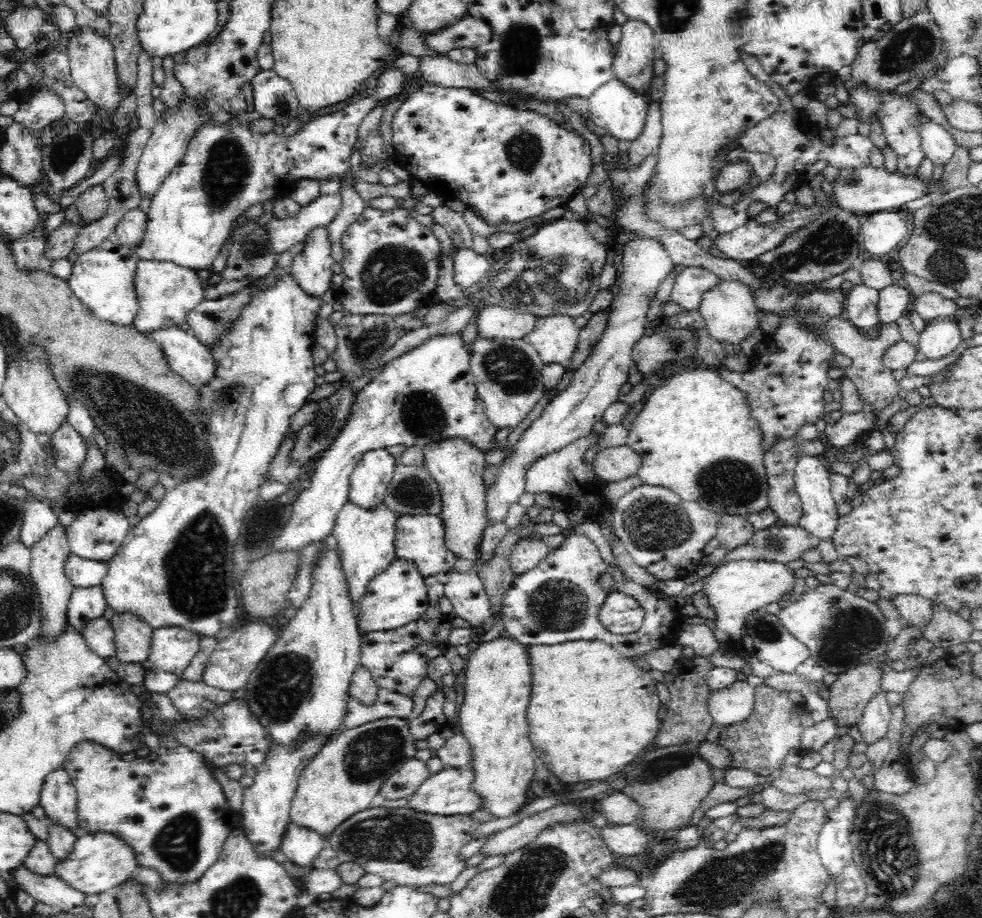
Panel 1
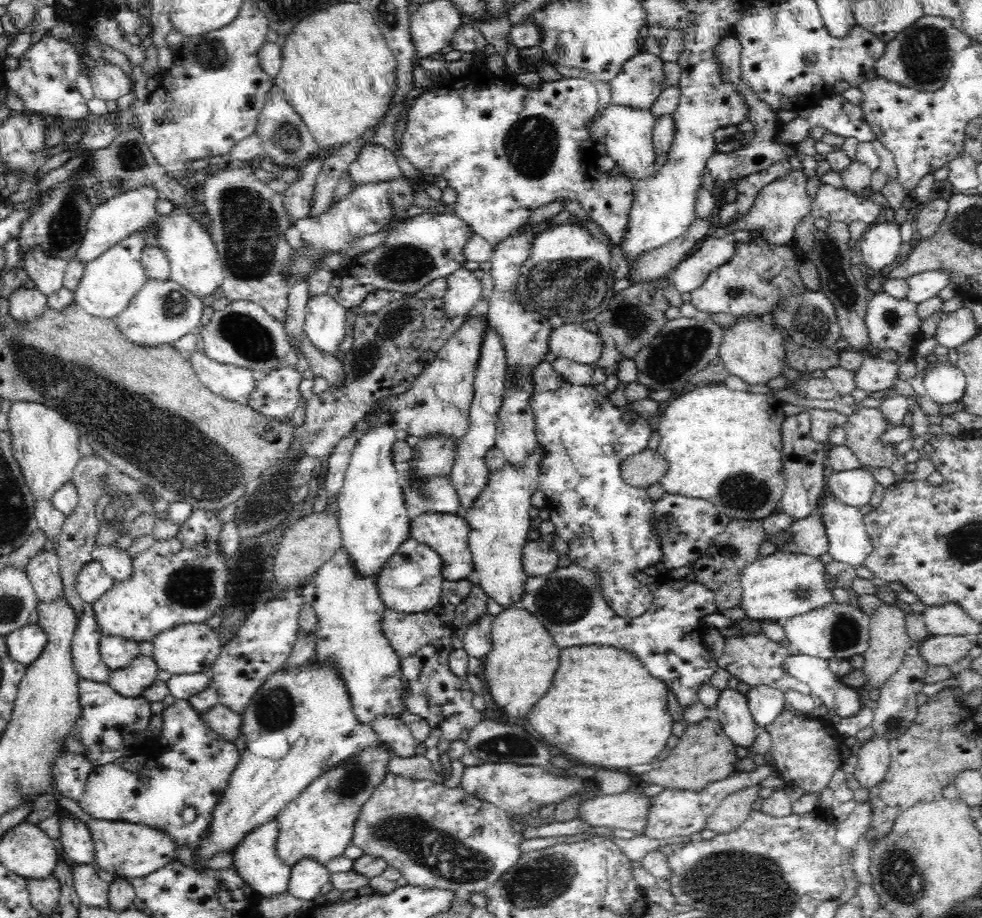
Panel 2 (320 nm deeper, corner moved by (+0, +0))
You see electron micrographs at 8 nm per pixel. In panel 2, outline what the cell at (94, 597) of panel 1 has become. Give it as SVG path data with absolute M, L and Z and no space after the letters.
M84 603L84 614L77 622L71 646L73 666L80 679L109 683L111 671L99 651L102 635L94 619L94 608Z

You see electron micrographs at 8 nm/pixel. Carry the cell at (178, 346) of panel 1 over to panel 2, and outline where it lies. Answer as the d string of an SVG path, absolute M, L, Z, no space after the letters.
M197 351L187 356L192 368L204 386L222 398L248 405L248 396L256 388L255 371L214 362L208 355Z

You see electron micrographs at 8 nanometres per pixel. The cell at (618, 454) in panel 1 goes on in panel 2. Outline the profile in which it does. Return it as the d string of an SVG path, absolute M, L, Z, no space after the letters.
M648 448L626 458L620 464L620 470L624 482L647 489L666 474L668 461L656 449Z

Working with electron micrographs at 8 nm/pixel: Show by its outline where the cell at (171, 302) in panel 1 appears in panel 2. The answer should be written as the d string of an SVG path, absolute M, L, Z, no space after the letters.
M148 278L140 292L114 319L122 337L138 346L172 345L174 341L194 332L200 324L203 308L200 298L172 279Z

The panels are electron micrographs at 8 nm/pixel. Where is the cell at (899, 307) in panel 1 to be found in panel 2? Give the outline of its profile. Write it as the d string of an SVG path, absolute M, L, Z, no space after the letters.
M931 270L915 274L908 281L908 301L920 304L929 298L938 296L938 292L950 284L950 273L946 270Z

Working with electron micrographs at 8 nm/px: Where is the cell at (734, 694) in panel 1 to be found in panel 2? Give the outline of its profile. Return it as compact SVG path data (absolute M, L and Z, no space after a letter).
M772 686L751 687L745 695L759 729L772 724L785 708L785 692Z

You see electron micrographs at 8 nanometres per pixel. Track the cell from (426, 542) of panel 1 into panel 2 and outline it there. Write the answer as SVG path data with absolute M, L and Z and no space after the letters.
M456 513L420 514L411 520L410 537L432 548L442 557L442 575L445 580L460 581L467 579L475 570L473 557L469 550L470 525L466 517Z

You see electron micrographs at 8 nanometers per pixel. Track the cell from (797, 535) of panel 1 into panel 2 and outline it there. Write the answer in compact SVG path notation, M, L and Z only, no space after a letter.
M816 511L802 520L792 522L784 533L772 537L767 535L766 540L776 545L776 552L808 554L819 558L829 553L829 540L825 530L820 512Z

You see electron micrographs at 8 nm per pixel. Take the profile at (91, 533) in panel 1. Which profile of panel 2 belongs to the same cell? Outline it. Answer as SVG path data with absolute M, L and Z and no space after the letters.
M116 544L110 546L95 546L92 558L94 562L100 562L106 573L115 582L125 582L133 574L133 558L130 557L128 550L118 548Z

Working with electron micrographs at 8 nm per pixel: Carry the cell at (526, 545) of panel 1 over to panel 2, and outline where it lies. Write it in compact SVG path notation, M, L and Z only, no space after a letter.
M530 540L523 549L522 563L528 577L544 577L558 569L558 554L552 544Z

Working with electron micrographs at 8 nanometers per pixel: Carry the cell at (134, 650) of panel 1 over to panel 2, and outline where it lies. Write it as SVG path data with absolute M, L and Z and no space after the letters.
M143 654L132 658L128 666L110 672L109 684L112 690L126 698L140 698L144 690L157 680L159 666L153 657Z

